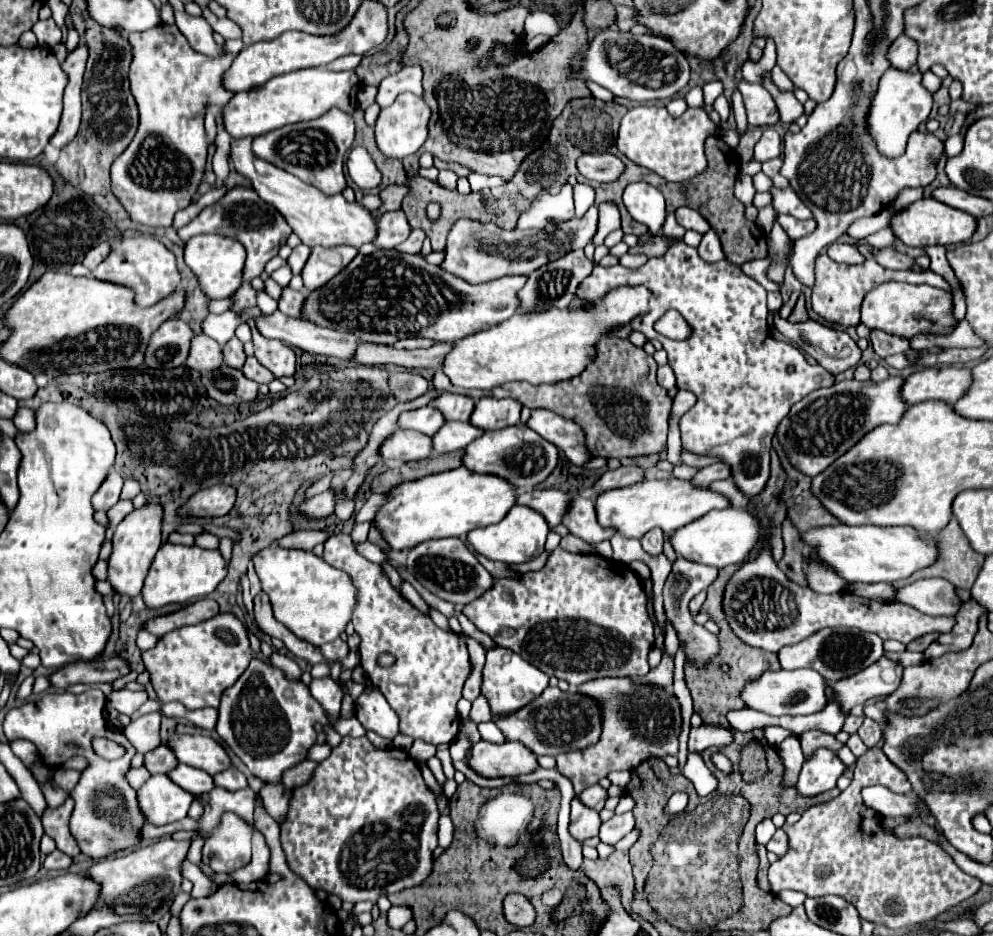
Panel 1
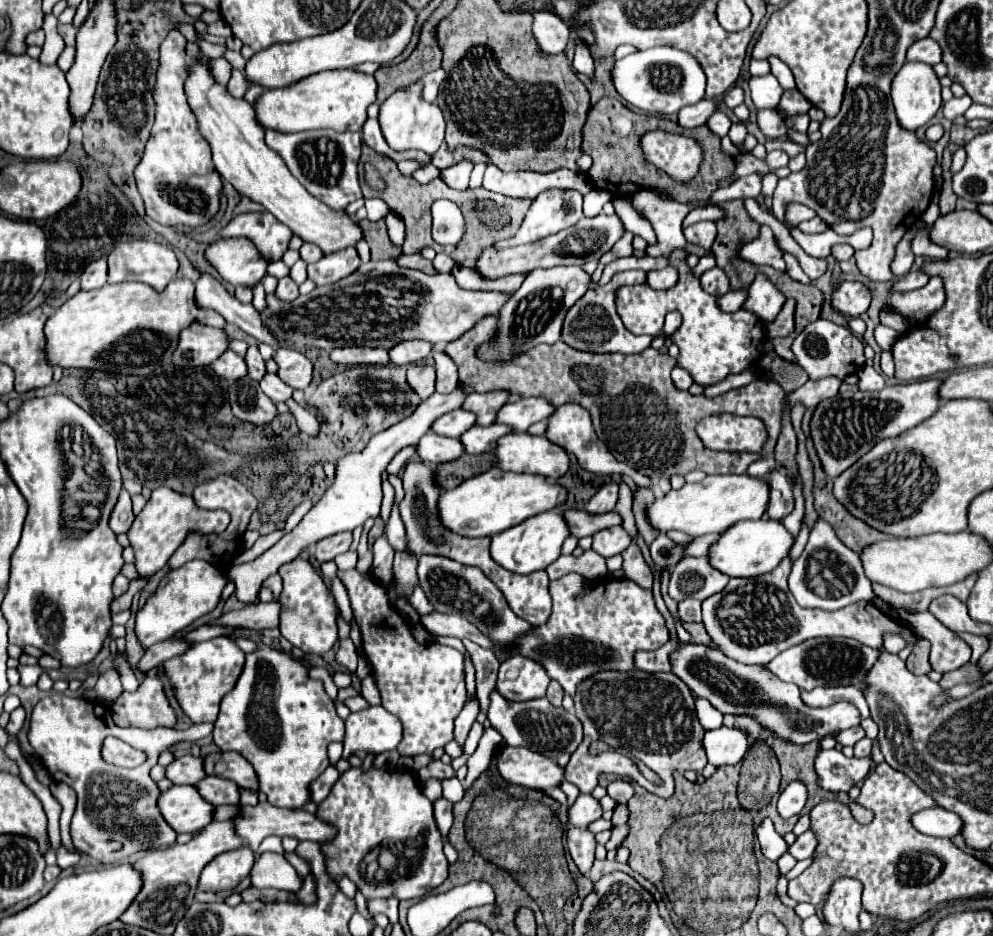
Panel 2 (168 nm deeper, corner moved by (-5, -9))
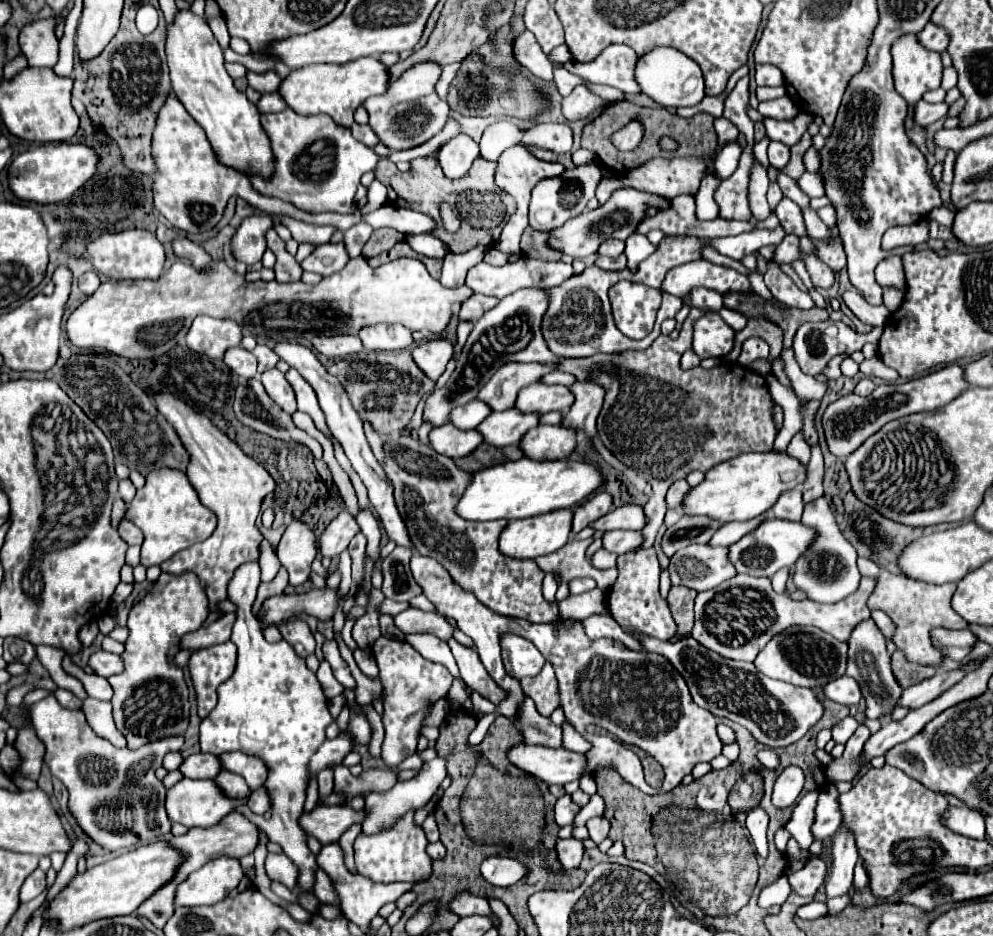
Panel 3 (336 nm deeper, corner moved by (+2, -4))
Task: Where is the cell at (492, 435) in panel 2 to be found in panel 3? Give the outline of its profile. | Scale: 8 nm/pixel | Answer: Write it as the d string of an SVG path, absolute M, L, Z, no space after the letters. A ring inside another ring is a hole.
M518 408L506 412L492 412L478 430L484 436L484 442L490 446L510 446L518 444L524 434L540 424L540 414L522 414Z

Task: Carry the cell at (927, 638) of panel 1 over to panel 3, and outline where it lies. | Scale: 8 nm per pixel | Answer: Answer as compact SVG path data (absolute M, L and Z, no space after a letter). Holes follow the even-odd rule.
M896 650L892 654L892 670L894 670L894 676L898 678L902 688L918 684L918 682L932 678L936 674L936 670L932 666L920 666L920 664L908 662L900 650Z

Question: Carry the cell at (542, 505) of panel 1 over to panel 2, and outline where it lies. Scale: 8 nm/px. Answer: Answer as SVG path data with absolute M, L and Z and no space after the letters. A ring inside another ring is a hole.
M565 509L563 517L569 523L571 535L577 539L585 537L585 535L593 535L593 533L607 529L607 527L613 527L613 525L621 525L621 517L617 513L589 515L583 509Z

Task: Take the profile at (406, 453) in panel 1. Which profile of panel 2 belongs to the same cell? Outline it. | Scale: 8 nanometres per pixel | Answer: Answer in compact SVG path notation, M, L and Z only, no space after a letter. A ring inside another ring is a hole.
M429 431L417 443L415 453L421 461L431 463L431 465L439 465L439 463L447 463L447 461L453 461L453 459L461 457L465 451L463 451L463 445L459 443L459 439L439 437L439 435Z

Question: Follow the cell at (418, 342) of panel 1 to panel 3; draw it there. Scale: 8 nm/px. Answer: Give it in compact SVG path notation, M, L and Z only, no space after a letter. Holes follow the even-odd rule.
M378 324L364 326L358 336L366 350L404 350L412 346L412 334L402 324Z

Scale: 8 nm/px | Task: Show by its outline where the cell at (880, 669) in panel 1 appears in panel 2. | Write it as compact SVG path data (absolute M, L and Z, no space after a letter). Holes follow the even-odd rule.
M687 643L683 649L671 653L671 671L685 681L685 685L699 697L705 697L721 713L733 715L753 715L765 729L775 731L783 739L797 745L811 743L815 739L833 735L837 731L859 725L861 715L853 703L833 703L825 709L811 709L801 703L799 689L791 683L783 683L763 665L743 665L721 651L707 649L703 645Z

